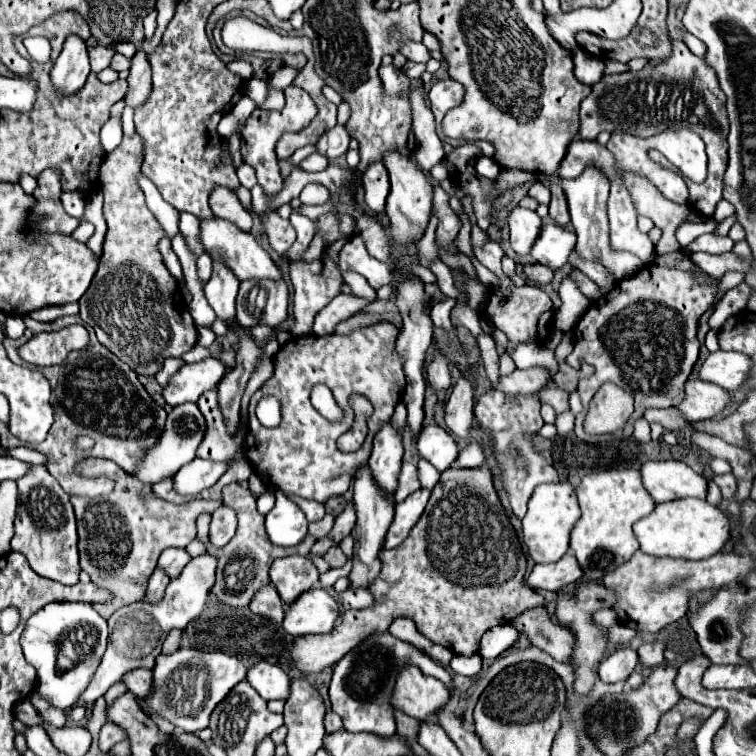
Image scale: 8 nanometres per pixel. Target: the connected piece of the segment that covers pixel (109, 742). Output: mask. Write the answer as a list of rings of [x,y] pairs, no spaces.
[[[108,720],[100,730],[100,744],[98,746],[102,752],[108,752],[114,744],[118,744],[122,740],[126,740],[126,732]]]

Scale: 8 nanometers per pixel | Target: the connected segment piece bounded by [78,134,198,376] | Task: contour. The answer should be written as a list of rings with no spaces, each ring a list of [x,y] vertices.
[[[134,134],[134,136],[124,136],[120,146],[106,156],[100,168],[100,188],[104,192],[104,218],[108,224],[108,232],[104,240],[104,252],[100,256],[100,270],[96,272],[92,286],[80,298],[78,304],[80,304],[80,318],[96,330],[98,340],[108,350],[112,350],[120,360],[124,360],[136,374],[156,376],[168,356],[182,356],[196,344],[198,330],[196,324],[194,330],[190,330],[192,324],[188,318],[188,310],[182,310],[184,300],[178,288],[178,280],[168,272],[156,248],[158,240],[164,238],[164,230],[160,228],[154,214],[148,210],[144,194],[138,186],[142,160],[144,160],[144,142],[138,134]]]

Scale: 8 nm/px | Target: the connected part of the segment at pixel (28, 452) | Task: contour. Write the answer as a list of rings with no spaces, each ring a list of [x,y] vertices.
[[[14,448],[14,450],[8,450],[8,452],[10,452],[10,456],[24,460],[24,462],[30,462],[30,464],[48,462],[48,458],[44,454],[40,454],[38,450],[32,450],[32,448]]]

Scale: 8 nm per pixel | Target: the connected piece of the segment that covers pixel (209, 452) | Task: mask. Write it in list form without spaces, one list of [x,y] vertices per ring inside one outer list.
[[[216,390],[202,394],[196,404],[206,418],[206,432],[204,432],[204,438],[202,438],[196,454],[200,458],[208,458],[208,460],[216,460],[216,462],[230,460],[240,450],[240,444],[236,444],[236,440],[230,434],[226,434],[226,426],[222,422],[222,414],[218,408]]]

